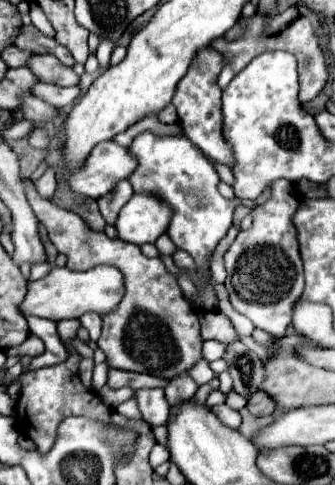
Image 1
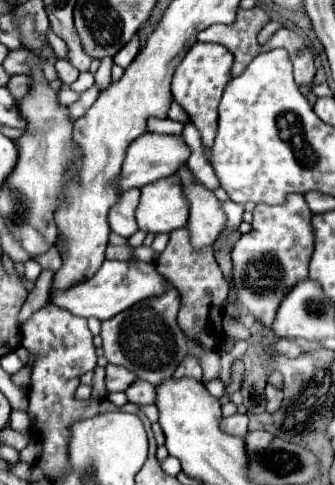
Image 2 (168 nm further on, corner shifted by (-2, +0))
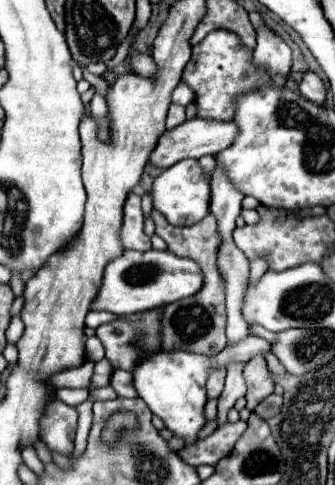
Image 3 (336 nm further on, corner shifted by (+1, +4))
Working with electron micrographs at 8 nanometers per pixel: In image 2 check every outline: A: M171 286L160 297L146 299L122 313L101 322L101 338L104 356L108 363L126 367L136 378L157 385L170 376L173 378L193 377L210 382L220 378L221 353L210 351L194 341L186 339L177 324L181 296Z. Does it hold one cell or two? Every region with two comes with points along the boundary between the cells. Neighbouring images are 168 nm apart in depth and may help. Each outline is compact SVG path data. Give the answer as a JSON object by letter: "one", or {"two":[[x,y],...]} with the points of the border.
{"A":{"two":[[173,375],[173,371],[180,360],[186,354],[192,353],[199,361],[203,379]]}}

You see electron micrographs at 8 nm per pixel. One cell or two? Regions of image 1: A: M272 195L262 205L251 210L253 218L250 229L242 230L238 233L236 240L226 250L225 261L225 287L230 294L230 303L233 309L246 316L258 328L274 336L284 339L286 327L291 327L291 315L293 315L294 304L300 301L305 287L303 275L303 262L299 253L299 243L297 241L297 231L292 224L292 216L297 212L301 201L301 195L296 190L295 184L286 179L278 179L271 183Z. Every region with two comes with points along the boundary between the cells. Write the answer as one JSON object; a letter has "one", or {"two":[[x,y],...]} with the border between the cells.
{"A":"one"}

